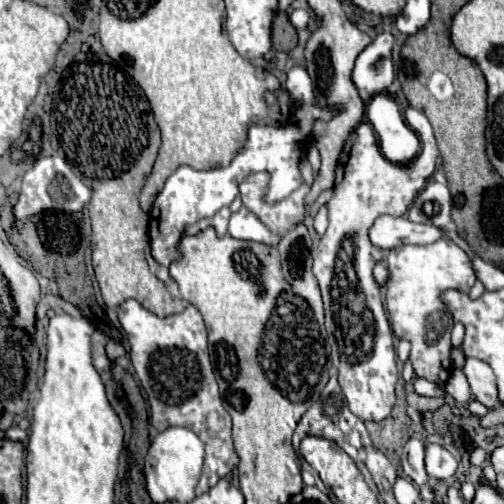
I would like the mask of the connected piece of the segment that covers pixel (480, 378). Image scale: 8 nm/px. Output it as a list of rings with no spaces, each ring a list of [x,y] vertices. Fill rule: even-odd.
[[[468,358],[464,364],[464,374],[470,382],[474,400],[484,404],[488,410],[500,406],[498,390],[496,390],[496,376],[486,362],[478,358]]]

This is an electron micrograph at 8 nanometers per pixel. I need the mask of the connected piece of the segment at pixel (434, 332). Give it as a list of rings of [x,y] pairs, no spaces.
[[[440,238],[426,246],[398,246],[388,254],[390,276],[386,280],[386,310],[390,304],[390,324],[396,338],[412,342],[410,360],[418,378],[426,378],[434,384],[446,384],[450,378],[450,334],[454,320],[448,316],[440,296],[446,290],[458,290],[468,294],[476,282],[472,262],[468,254],[458,248],[450,238]]]

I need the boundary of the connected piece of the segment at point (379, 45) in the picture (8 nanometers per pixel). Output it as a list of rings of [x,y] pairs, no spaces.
[[[384,32],[376,36],[376,40],[358,56],[356,72],[352,72],[352,82],[366,104],[376,94],[382,94],[390,88],[394,80],[392,68],[392,50],[384,50]]]

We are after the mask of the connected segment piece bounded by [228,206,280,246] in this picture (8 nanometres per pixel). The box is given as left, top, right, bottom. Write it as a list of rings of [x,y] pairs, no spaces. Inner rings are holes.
[[[240,208],[236,214],[230,216],[230,226],[228,226],[230,236],[240,238],[240,240],[254,240],[262,242],[268,246],[276,246],[280,242],[280,234],[272,232],[266,228],[248,208]]]

